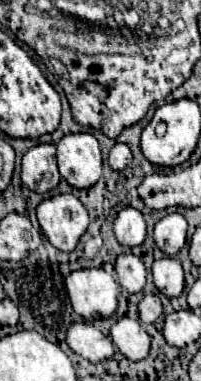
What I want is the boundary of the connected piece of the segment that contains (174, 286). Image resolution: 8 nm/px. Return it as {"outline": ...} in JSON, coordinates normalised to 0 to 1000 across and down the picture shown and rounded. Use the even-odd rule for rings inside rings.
{"outline":[[[871,677],[771,682],[751,714],[761,714],[761,740],[771,740],[781,761],[801,772],[821,772],[831,782],[881,782],[910,766],[910,756],[920,756],[910,703]]]}

